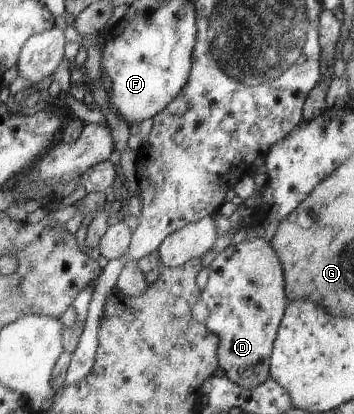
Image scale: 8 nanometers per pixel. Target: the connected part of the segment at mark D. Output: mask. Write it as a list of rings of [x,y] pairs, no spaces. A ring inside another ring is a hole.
[[[261,237],[223,250],[207,267],[209,278],[201,295],[209,311],[206,327],[220,336],[218,355],[225,376],[238,387],[256,389],[269,378],[268,362],[289,307],[284,265],[273,244]]]

